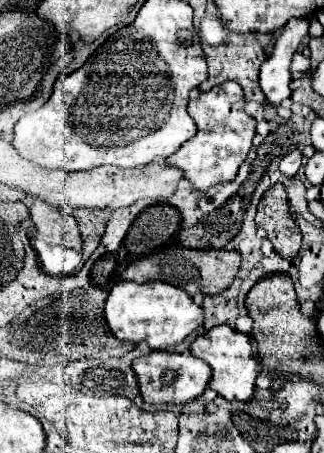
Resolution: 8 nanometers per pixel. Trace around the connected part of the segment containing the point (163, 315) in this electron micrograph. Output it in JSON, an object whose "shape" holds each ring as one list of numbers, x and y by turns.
{"shape":[[149,281,149,283,117,283,105,301,105,321,119,341,147,343,153,351,179,345,189,333,203,323,203,309,193,303,179,287]]}

